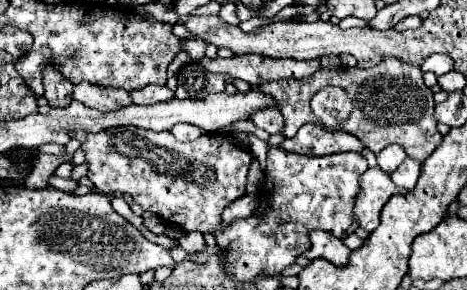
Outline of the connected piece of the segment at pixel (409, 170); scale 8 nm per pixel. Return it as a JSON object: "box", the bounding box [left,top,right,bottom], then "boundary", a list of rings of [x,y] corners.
{"box":[391,157,421,191],"boundary":[[[407,157],[407,159],[397,167],[397,171],[391,175],[391,179],[393,179],[395,185],[411,191],[411,189],[415,187],[415,183],[417,183],[419,175],[421,175],[421,161],[415,161],[415,159]]]}

